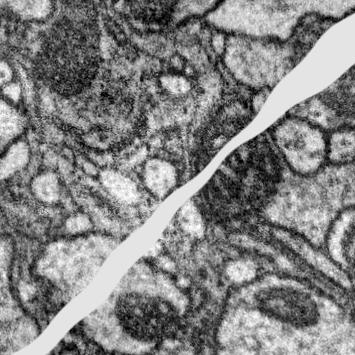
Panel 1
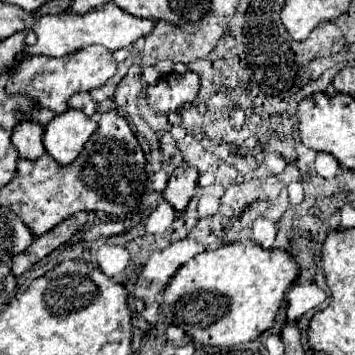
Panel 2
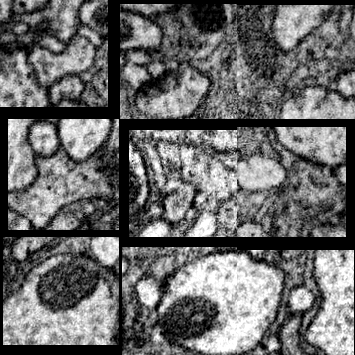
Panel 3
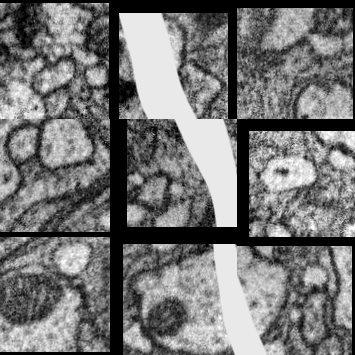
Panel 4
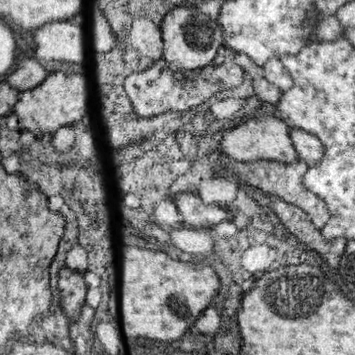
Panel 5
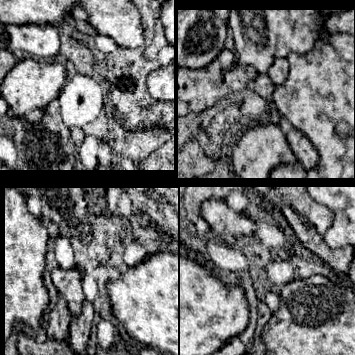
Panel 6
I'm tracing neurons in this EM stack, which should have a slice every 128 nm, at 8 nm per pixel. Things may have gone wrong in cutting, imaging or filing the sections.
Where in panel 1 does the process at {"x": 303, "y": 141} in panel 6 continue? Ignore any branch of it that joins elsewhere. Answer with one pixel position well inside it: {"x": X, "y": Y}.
{"x": 343, "y": 144}

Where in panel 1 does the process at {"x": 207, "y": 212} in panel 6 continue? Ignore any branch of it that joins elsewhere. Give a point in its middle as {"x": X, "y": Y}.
{"x": 159, "y": 175}

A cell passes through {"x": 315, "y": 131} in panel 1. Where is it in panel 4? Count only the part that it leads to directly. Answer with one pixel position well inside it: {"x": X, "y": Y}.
{"x": 63, "y": 139}

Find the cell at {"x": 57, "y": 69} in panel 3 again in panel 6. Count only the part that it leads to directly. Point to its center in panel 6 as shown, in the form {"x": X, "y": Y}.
{"x": 279, "y": 72}

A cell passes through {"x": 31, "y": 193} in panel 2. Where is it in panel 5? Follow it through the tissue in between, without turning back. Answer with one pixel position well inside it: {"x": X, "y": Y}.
{"x": 283, "y": 181}

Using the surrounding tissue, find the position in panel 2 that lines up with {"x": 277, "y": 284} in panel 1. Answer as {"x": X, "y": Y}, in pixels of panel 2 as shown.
{"x": 86, "y": 273}

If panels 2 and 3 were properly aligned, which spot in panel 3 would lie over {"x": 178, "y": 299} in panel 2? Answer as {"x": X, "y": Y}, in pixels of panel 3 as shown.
{"x": 182, "y": 309}

